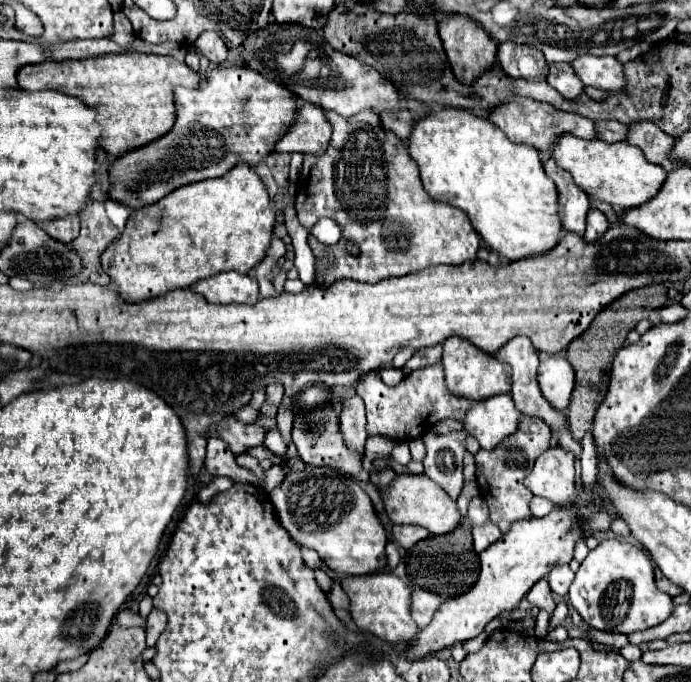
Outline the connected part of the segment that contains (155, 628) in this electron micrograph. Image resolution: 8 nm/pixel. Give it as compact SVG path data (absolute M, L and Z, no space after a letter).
M153 608L151 614L147 616L147 646L155 646L159 634L165 630L167 626L167 614Z

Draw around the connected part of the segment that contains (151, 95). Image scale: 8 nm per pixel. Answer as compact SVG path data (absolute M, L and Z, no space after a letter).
M131 52L105 54L85 60L45 60L23 66L17 74L17 80L19 86L27 92L57 90L95 108L103 118L101 148L111 158L119 158L121 154L137 150L139 146L147 146L153 140L165 136L175 124L175 86L197 88L201 76L171 56Z

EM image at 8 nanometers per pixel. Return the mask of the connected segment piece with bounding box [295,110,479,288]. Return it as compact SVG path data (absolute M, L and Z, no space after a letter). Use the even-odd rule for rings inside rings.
M365 110L353 118L343 118L337 112L327 112L333 126L333 136L325 154L319 160L313 154L305 154L303 168L299 174L299 194L295 198L295 210L301 226L313 228L319 218L333 218L341 228L341 240L333 246L321 244L315 236L309 236L309 246L315 256L315 282L319 288L329 288L333 282L353 278L359 282L381 282L385 278L407 276L427 266L451 264L461 266L467 260L477 258L479 234L473 230L463 210L445 202L435 202L419 180L415 160L407 152L407 142L399 140L391 130L383 128L381 118ZM353 240L359 244L359 256L351 256L345 250L345 242Z

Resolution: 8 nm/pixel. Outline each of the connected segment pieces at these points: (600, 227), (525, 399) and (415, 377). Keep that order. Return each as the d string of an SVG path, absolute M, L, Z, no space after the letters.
M589 208L589 214L587 214L587 230L585 230L585 240L587 242L593 242L597 240L599 236L605 234L605 230L609 228L609 222L605 218L603 212L599 212L597 208Z
M515 336L513 340L509 340L497 354L497 358L501 358L501 362L507 362L511 368L513 368L513 402L515 402L515 408L521 412L521 414L527 414L527 416L539 416L543 418L551 430L559 432L559 446L573 452L575 456L581 454L583 446L581 442L575 442L569 428L567 428L567 422L565 422L565 416L561 412L557 412L541 394L539 390L539 384L537 384L537 366L539 366L539 356L537 356L537 350L533 348L531 340L527 336Z
M441 362L407 374L397 386L387 386L377 372L361 374L355 384L355 392L365 400L369 436L387 436L391 440L419 438L445 418L463 420L471 406L469 398L455 396L447 390Z

